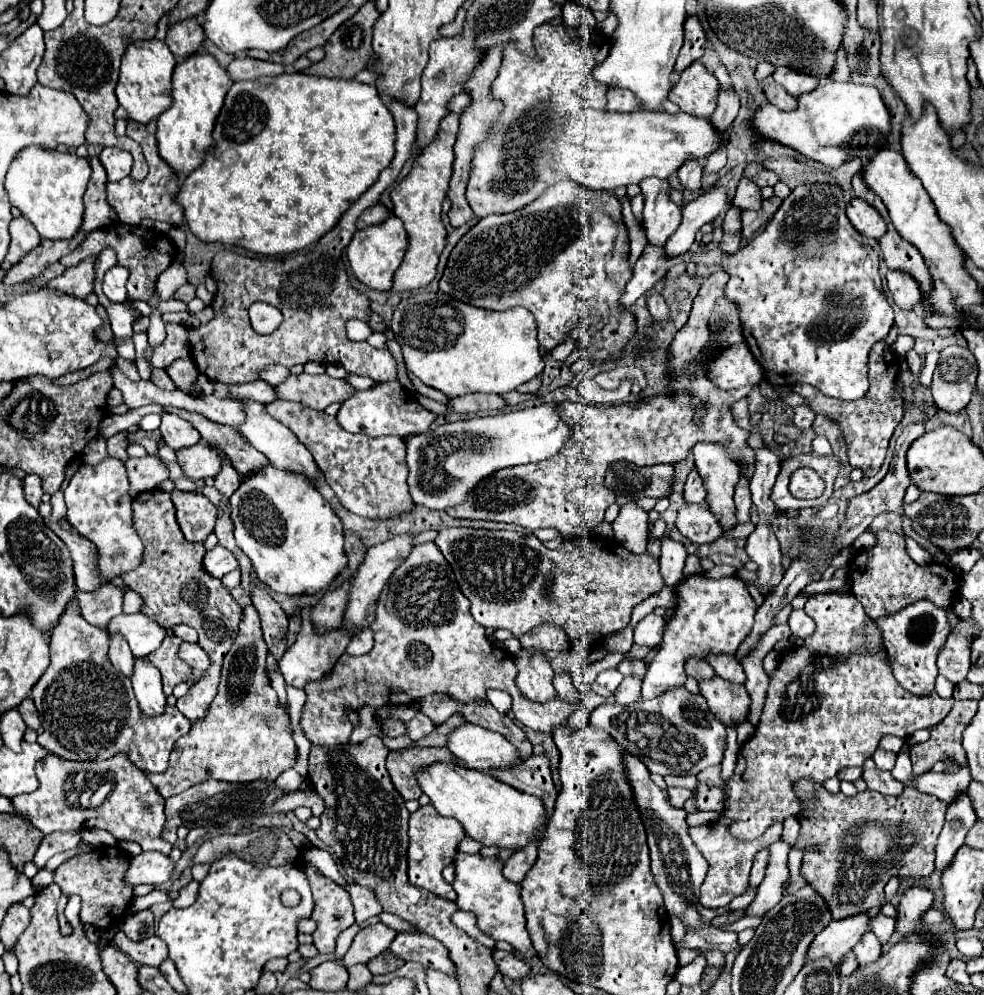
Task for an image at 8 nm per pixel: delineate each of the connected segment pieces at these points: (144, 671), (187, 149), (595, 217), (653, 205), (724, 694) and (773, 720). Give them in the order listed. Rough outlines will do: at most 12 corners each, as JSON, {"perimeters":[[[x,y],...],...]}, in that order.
{"perimeters":[[[134,656],[132,686],[144,716],[164,712],[160,672]],[[206,52],[182,60],[158,118],[160,158],[188,176],[214,148],[230,88]],[[560,180],[482,218],[440,290],[590,364],[636,334],[622,204]],[[640,182],[648,244],[664,246],[678,230],[682,208],[670,202],[668,182]],[[716,676],[700,694],[724,726],[738,726],[750,712],[744,686]],[[852,592],[808,598],[722,786],[730,832],[800,814],[792,782],[862,766],[954,700],[912,696]]]}

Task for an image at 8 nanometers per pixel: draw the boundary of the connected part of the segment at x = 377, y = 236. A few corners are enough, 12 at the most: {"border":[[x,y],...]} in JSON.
{"border":[[402,220],[354,234],[352,272],[374,290],[390,290],[408,246]]}

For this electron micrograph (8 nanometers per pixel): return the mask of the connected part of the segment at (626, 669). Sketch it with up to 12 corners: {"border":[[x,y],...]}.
{"border":[[624,660],[618,670],[624,676],[644,678],[642,660]]}

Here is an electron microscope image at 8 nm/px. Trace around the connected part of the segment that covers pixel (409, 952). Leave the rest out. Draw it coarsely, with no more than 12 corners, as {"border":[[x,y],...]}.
{"border":[[400,932],[390,950],[456,978],[448,948],[432,936]]}

